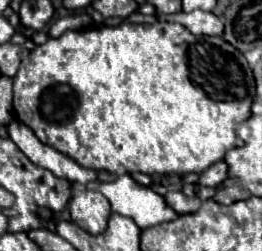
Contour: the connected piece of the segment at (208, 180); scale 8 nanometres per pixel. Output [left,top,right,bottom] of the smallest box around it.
[199,162,227,186]

